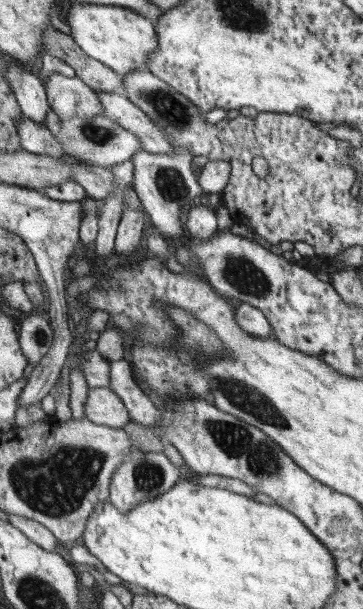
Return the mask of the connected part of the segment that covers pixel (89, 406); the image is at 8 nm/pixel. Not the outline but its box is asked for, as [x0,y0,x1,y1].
[83,387,131,429]

